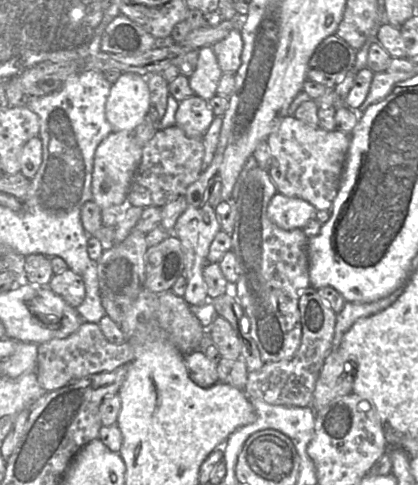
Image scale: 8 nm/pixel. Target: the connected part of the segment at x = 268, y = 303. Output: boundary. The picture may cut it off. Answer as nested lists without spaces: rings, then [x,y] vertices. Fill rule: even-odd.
[[[250,169],[242,181],[237,180],[232,201],[236,206],[232,251],[239,263],[239,278],[231,285],[250,322],[250,333],[264,362],[292,358],[302,337],[299,313],[301,292],[310,286],[309,238],[302,229],[283,230],[268,217],[268,205],[277,193],[268,171]]]

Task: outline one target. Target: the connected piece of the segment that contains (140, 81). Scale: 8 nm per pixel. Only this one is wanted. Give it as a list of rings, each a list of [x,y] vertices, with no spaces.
[[[123,72],[112,84],[105,105],[105,115],[114,131],[132,132],[147,116],[150,92],[143,76]]]

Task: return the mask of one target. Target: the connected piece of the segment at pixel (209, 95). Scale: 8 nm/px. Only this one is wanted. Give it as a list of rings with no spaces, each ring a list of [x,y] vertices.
[[[212,46],[199,48],[196,70],[189,77],[189,84],[194,94],[206,101],[211,100],[217,95],[217,87],[222,74]]]

